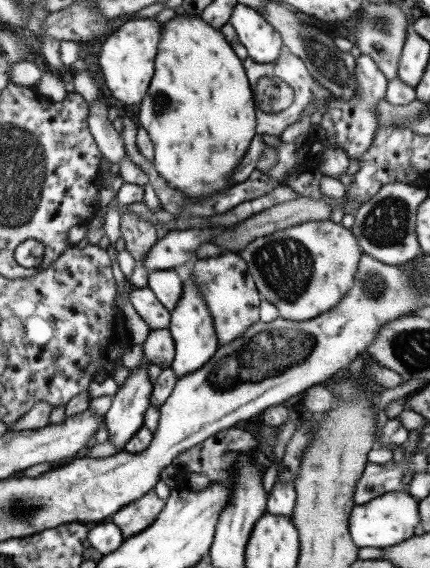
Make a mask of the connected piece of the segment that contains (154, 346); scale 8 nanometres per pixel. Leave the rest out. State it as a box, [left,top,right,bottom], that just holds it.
[142,330,175,369]

